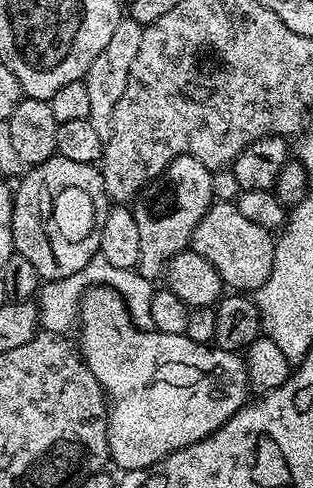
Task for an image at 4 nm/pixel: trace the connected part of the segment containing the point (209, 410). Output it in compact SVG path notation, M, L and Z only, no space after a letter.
M94 285L82 297L79 310L79 329L80 325L81 349L79 345L79 356L91 371L91 375L95 375L95 379L99 379L99 383L105 389L105 396L109 402L109 456L112 464L118 465L118 470L146 469L154 465L159 459L163 459L168 453L179 451L191 443L199 443L207 435L214 433L220 425L227 423L227 419L231 419L231 415L235 415L250 400L251 390L247 379L247 371L245 370L245 362L238 354L228 353L214 347L212 344L191 343L191 339L187 339L185 335L163 335L156 331L140 329L132 321L129 308L125 306L125 300L113 289L108 289L106 285Z

